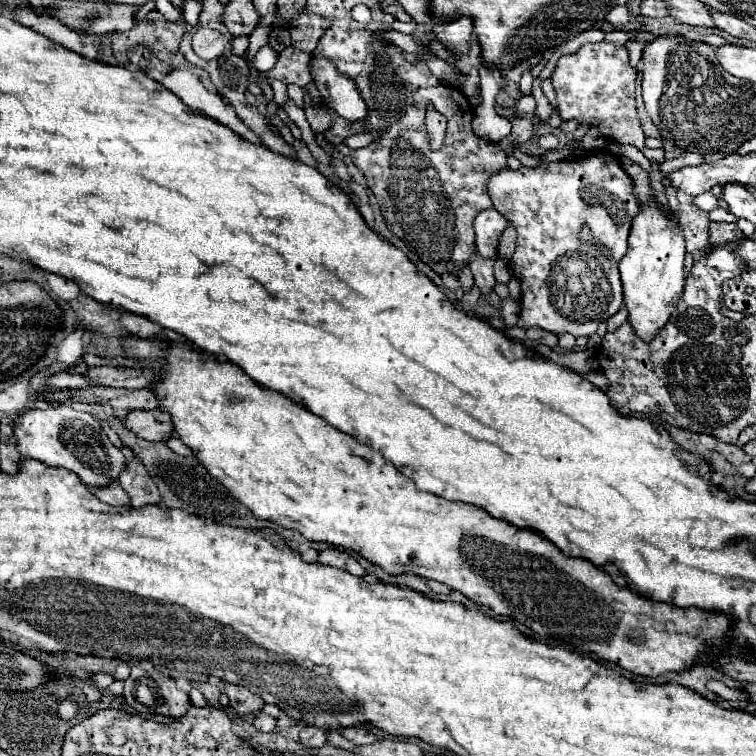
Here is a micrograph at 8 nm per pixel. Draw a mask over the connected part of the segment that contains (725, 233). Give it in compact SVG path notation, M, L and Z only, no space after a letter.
M714 222L710 226L710 244L712 246L722 246L728 242L738 242L742 240L742 232L738 230L736 224L724 224L724 222Z

